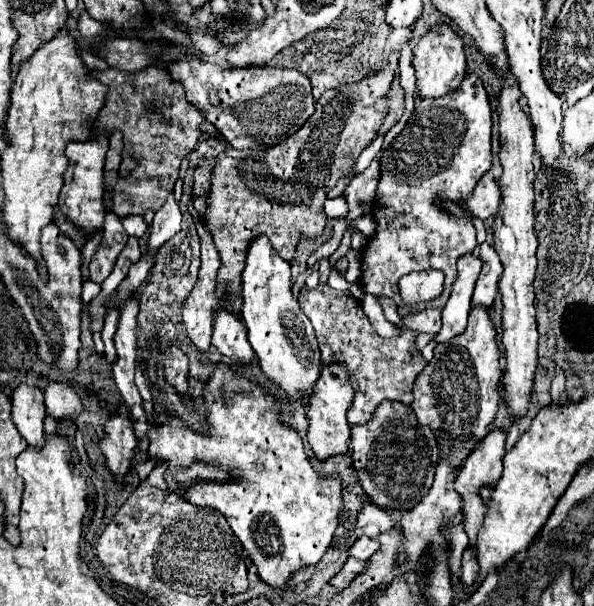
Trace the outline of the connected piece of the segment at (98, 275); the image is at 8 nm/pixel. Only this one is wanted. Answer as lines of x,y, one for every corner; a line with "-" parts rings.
105,212
105,228
103,228
103,238
101,244
89,264
89,272
91,272
91,282
101,284
113,270
115,260
119,256
119,252
125,248
127,244
127,232
123,228
123,224
119,222
119,218
113,212

